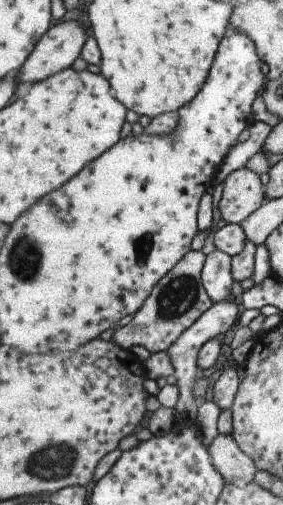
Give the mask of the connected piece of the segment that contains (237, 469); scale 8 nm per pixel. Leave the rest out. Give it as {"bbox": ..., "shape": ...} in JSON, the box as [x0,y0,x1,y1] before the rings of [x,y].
{"bbox":[206,433,257,487],"shape":[[[217,433],[206,447],[206,452],[210,456],[210,464],[214,465],[225,484],[240,487],[253,480],[257,470],[252,459],[236,446],[230,435]]]}

